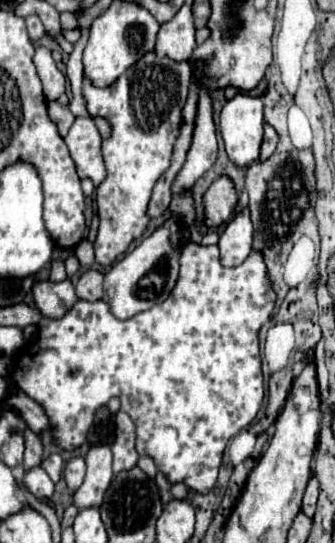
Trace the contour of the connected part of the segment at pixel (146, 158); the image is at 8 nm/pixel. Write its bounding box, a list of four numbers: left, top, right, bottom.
[83,51,191,267]

